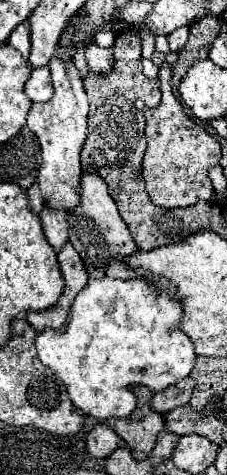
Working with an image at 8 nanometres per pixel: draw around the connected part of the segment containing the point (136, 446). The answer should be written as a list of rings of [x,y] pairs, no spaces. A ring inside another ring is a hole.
[[[135,385],[135,397],[137,407],[135,411],[125,419],[115,419],[113,431],[127,443],[135,459],[145,459],[151,449],[155,447],[155,437],[159,431],[163,431],[163,415],[151,409],[151,389],[143,385]]]

